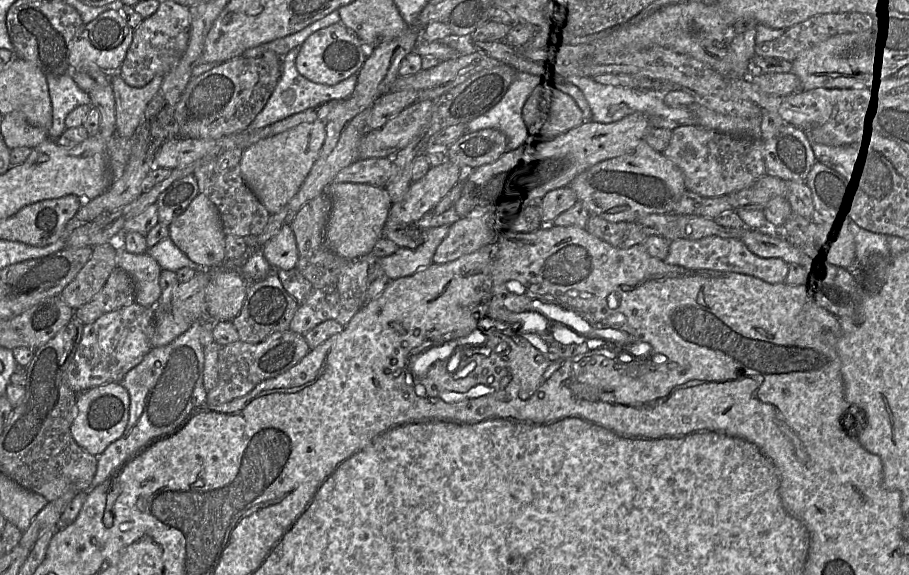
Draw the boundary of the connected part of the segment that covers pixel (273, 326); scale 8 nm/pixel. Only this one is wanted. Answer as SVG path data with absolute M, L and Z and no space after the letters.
M251 249L241 262L224 262L224 266L237 269L245 281L245 301L240 312L231 321L237 329L240 340L252 344L259 343L276 332L288 330L299 307L299 303L283 287L277 275L278 269L272 267L272 271L262 280L248 281L245 278L243 266L252 255L263 255L260 249Z

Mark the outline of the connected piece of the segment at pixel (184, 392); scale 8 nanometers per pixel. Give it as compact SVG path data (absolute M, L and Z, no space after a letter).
M194 321L168 345L152 348L138 365L125 374L120 383L130 398L128 424L123 435L98 456L91 487L105 482L133 456L147 449L155 439L181 425L196 407L207 403L208 392L203 384L204 347L200 342L202 322Z

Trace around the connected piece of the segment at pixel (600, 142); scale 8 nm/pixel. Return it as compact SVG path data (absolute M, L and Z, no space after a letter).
M632 113L621 120L600 123L584 121L572 130L543 142L518 150L509 150L496 161L468 169L461 181L462 193L456 204L441 214L431 211L416 225L429 229L450 226L461 217L507 208L527 209L557 188L568 186L572 180L595 164L633 151L651 128L642 113Z

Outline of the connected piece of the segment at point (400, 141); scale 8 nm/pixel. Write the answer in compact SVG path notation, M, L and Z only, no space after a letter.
M416 101L390 119L383 127L369 131L359 147L360 159L393 158L428 125L434 101Z

